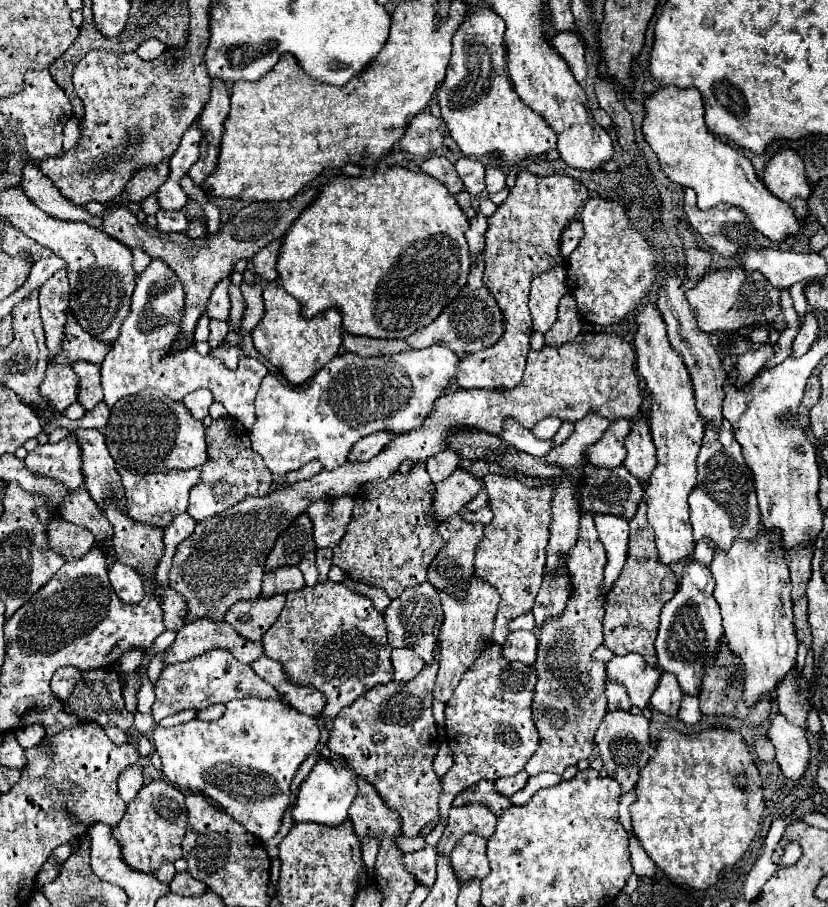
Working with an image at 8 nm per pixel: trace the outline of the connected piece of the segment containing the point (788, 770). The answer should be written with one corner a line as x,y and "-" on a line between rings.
782,714
772,718
768,738
776,748
776,762
786,778
800,780
810,764
810,744
806,730
790,724

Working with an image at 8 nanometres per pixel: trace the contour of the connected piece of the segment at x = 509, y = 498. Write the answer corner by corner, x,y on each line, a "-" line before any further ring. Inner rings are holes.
486,474
484,484
490,496
490,510
494,512
494,520
484,526
484,536
476,546
474,572
488,580
502,596
498,614
494,620
492,640
496,644
504,644
510,630
506,624
520,614
526,614
534,606
534,598
542,584
544,564
546,564
546,544
550,538
550,522
552,522
552,490
550,488
526,488
516,478

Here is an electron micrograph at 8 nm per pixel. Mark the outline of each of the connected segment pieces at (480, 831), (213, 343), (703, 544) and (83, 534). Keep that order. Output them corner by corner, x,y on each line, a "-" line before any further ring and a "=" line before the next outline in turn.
466,804
462,808
452,806
448,828
444,828
444,836
438,844
438,854
450,854
454,844
464,834
478,834
482,838
490,838
494,834
496,816
484,804
=
210,320
210,338
208,338
208,344
210,348
218,348
222,344
232,344
228,340
228,332
230,332
230,326
228,322
222,322
222,320
=
708,538
696,542
694,558
696,558
696,560
702,560
706,566
710,566
710,562
712,562
712,558
714,558
714,548
712,548
712,542
710,542
=
52,516
48,522
48,548
60,554
66,562
74,562
88,554
94,546
94,534
76,526
62,516

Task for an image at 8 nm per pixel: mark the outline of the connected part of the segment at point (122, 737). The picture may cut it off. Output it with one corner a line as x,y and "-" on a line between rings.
110,724
110,726
104,726
104,730
106,730
106,736
108,736
114,744
126,744
126,742
128,742
126,732
122,732
118,726

